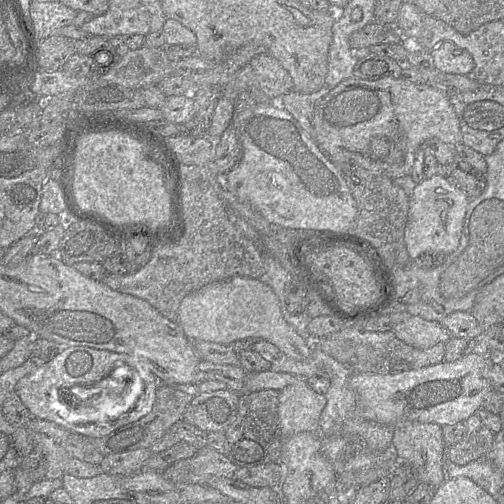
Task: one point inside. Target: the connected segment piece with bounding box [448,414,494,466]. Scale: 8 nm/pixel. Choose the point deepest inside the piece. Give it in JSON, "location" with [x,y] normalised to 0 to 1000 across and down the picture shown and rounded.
{"location":[946,877]}

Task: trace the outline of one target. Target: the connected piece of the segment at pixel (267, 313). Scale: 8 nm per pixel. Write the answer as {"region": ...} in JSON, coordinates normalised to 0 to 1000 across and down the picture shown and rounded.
{"region":[[[466,548],[371,583],[355,607],[351,639],[377,677],[462,683],[490,671],[520,671],[548,685],[565,706],[595,716],[619,698],[619,675],[601,671],[567,639],[548,583],[514,554]]]}

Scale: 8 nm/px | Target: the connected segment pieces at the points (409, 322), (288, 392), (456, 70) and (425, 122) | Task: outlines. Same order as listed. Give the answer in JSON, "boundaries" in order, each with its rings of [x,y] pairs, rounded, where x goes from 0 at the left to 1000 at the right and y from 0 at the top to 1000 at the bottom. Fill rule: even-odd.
{"boundaries":[[[[810,619],[772,625],[784,667],[804,683],[827,692],[847,692],[887,679],[895,667],[869,637],[843,635]]],[[[589,750],[587,756],[556,776],[552,825],[560,865],[560,883],[565,873],[597,857],[631,859],[633,835],[647,806],[643,782],[625,778],[607,752]]],[[[895,81],[871,85],[853,101],[859,135],[875,143],[929,151],[940,137],[935,107]]],[[[696,153],[671,165],[623,212],[625,280],[661,321],[700,319],[718,333],[774,355],[815,347],[823,306],[847,278],[865,274],[905,290],[917,282],[913,246],[891,187],[853,169],[823,167],[794,155],[722,159]]]]}

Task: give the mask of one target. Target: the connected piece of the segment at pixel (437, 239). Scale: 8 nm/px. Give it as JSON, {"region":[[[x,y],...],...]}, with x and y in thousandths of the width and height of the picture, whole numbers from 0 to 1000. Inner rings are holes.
{"region":[[[869,343],[829,363],[813,391],[802,480],[813,516],[839,502],[863,502],[873,516],[901,500],[913,480],[931,391]]]}

